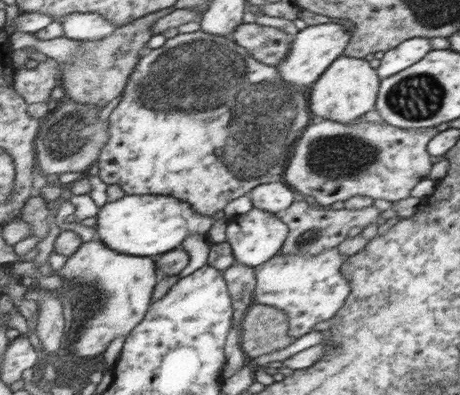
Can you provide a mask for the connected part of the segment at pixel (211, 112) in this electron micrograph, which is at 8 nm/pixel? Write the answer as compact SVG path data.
M200 29L169 38L160 48L141 57L126 91L111 112L109 142L97 161L98 176L109 186L119 185L129 195L178 197L208 216L214 216L230 201L253 189L274 183L279 179L275 173L253 181L237 179L221 159L213 157L213 153L205 155L195 141L219 141L223 161L235 165L231 121L243 117L243 89L261 81L273 81L279 72L273 64L254 58L232 37Z

